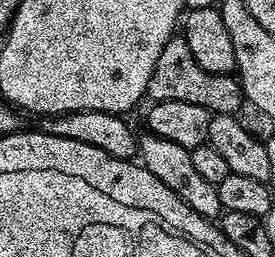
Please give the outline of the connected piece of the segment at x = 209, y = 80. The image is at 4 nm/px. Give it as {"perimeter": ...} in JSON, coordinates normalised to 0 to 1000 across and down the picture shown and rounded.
{"perimeter":[[[662,144],[625,148],[611,175],[596,175],[567,237],[567,268],[553,268],[531,370],[560,393],[687,393],[698,409],[727,409],[727,424],[767,447],[865,447],[887,416],[880,327],[862,304],[847,288],[789,292],[727,268],[727,253],[713,253],[713,222],[698,222],[698,191],[684,191]]]}

